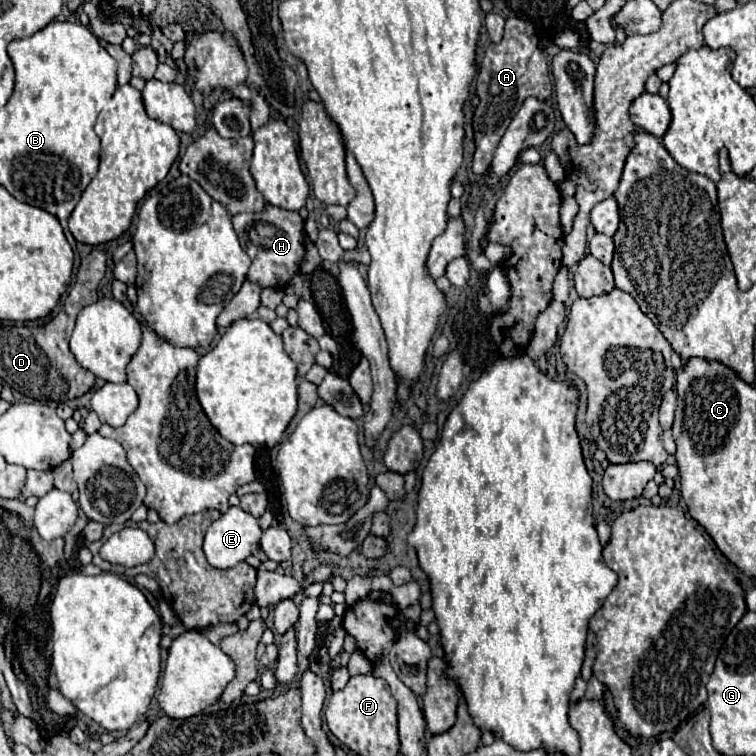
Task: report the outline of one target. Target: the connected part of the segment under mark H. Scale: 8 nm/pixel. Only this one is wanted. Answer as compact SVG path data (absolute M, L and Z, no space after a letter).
M267 204L263 212L243 212L233 216L233 228L239 236L241 248L251 256L251 268L247 278L257 282L263 288L285 288L289 280L299 272L303 254L305 254L305 220L301 220L299 212L289 212Z

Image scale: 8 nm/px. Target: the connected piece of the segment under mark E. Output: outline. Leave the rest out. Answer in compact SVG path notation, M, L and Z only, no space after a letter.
M231 506L209 526L203 552L213 568L227 570L247 560L259 548L259 538L261 528L257 518L243 512L239 506Z

